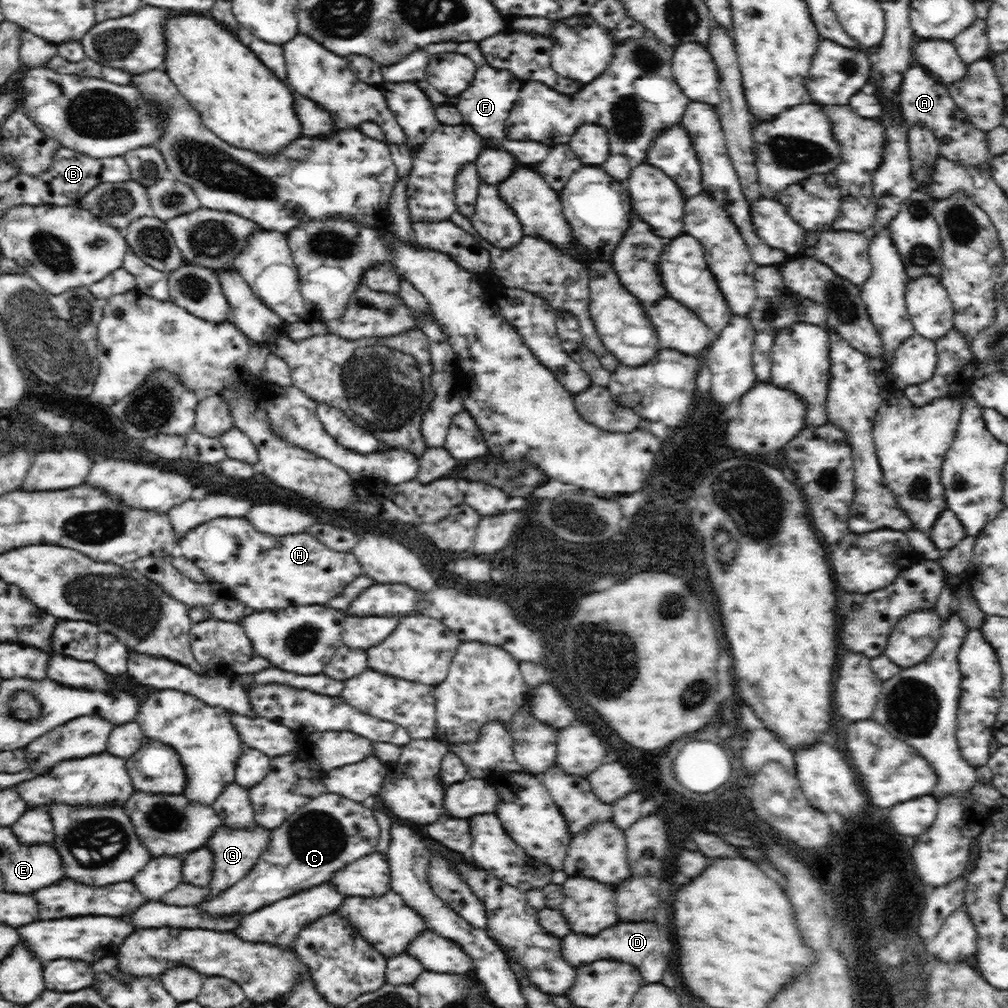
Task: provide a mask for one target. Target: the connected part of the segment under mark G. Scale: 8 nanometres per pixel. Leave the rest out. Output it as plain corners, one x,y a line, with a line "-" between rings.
222,824
216,828
212,838
204,846
212,853
212,876
206,886
209,896
224,892
241,878
246,877
247,872
259,860
260,854
266,852
270,841
271,830
266,830
262,826
256,826
254,830
232,830
231,827

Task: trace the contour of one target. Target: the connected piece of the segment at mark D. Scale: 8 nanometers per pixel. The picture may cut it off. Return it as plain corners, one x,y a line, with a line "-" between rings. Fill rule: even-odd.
620,922
614,926
600,931
600,934
586,935
570,933
562,938
562,955
563,959
574,966
578,967
596,962
598,960
611,959
614,962
628,963
635,966
639,971
640,978
643,978
643,984
660,983
664,980
668,958
666,954
670,952
672,944
664,938
660,938
656,922

